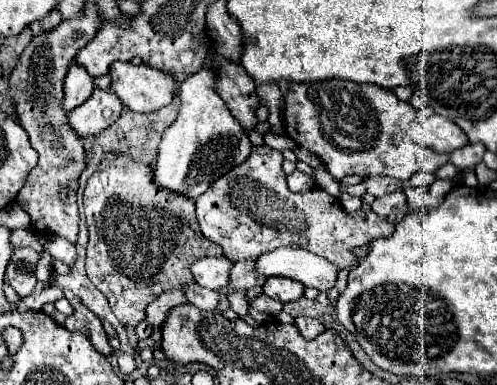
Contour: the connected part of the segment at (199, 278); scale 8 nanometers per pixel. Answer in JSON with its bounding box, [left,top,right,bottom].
[190,257,234,291]

